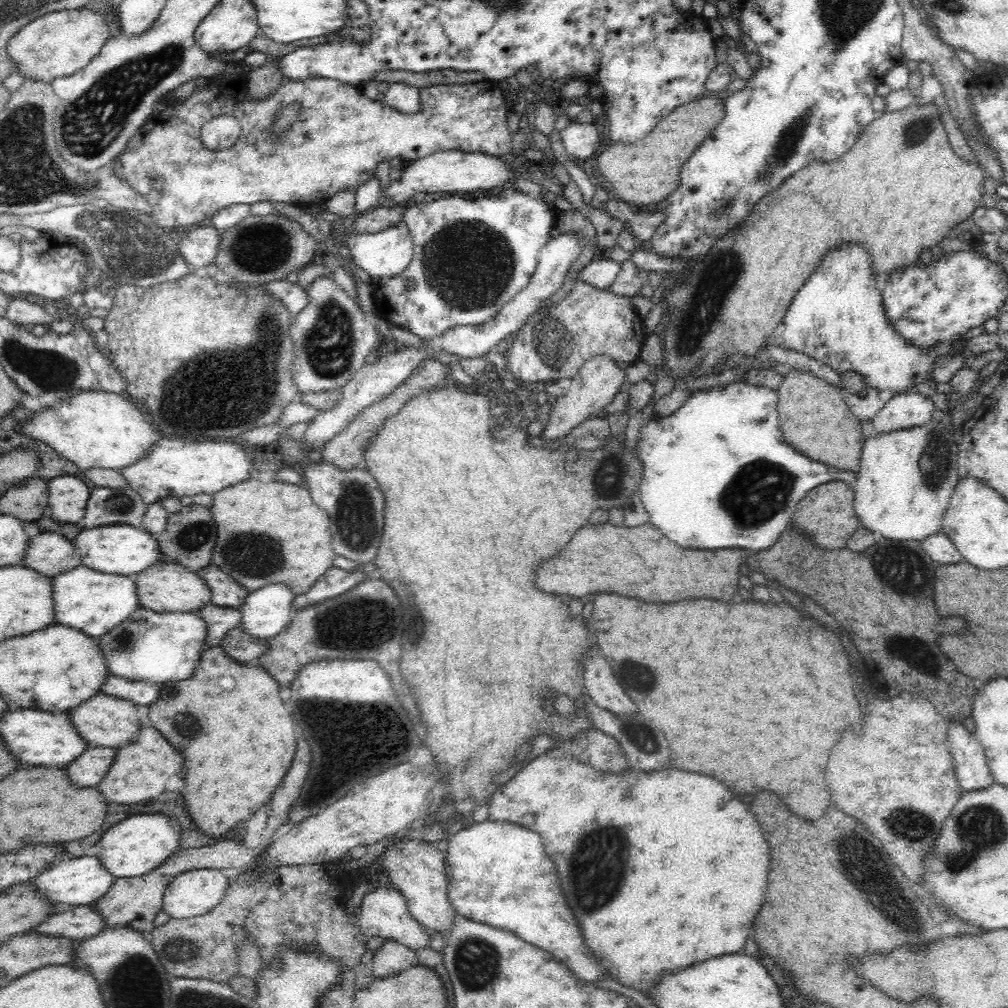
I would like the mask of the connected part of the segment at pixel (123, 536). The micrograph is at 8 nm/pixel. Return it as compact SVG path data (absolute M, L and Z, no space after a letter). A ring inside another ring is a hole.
M128 524L84 529L78 531L75 537L72 545L76 549L76 555L81 558L81 564L96 572L130 577L158 563L162 555L157 537L143 531L142 528L134 528Z

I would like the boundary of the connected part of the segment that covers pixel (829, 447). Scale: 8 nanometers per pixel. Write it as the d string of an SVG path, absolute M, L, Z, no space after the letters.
M793 368L783 376L777 393L780 430L784 432L784 440L788 440L786 444L792 444L792 448L808 454L808 458L816 462L857 474L864 441L862 422L852 414L839 388L828 384L822 377Z

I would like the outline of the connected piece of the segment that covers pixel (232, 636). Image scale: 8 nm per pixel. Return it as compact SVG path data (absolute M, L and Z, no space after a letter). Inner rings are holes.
M236 626L227 632L227 636L221 640L220 647L232 661L242 664L253 664L268 652L267 640L254 638L243 631L241 626Z

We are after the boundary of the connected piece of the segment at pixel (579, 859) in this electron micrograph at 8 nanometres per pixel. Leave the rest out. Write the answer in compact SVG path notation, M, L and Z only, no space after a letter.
M565 746L546 750L544 754L536 756L532 762L525 764L516 776L500 787L498 792L492 794L487 804L488 820L514 822L542 836L544 850L556 864L564 898L568 900L568 906L572 908L572 914L576 916L580 930L584 934L584 944L588 944L588 950L594 954L600 966L604 966L610 972L618 972L620 982L628 984L630 988L644 992L648 996L652 988L656 986L656 980L660 980L664 972L678 972L680 968L690 968L694 962L704 962L722 954L740 952L740 948L744 948L750 928L754 924L754 916L758 914L764 902L766 876L768 876L768 866L770 866L768 844L752 812L738 798L734 798L726 786L722 786L714 778L700 776L694 772L684 772L678 768L664 768L658 772L638 772L629 767L621 773L599 771L576 760L572 751Z

